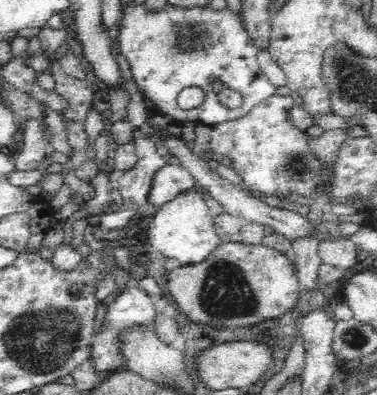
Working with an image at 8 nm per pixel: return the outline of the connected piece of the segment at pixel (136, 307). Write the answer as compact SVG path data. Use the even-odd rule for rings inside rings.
M127 286L118 294L115 299L107 306L105 317L102 320L101 328L94 334L94 343L92 344L91 361L93 361L93 371L97 377L101 379L107 378L109 375L119 373L128 369L128 360L124 356L121 348L123 348L123 332L133 329L135 326L147 326L154 328L156 311L155 298L149 296L139 286Z

